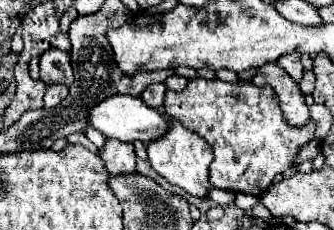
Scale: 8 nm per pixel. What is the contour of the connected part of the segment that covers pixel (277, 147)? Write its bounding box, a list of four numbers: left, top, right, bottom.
[164,77,314,197]

